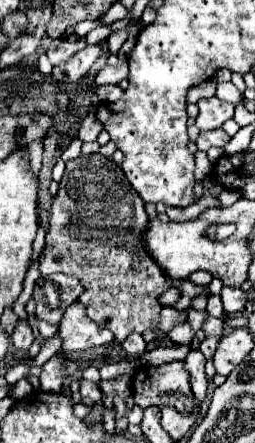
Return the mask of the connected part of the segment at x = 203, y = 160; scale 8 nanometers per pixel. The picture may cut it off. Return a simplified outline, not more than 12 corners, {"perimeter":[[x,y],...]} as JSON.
{"perimeter":[[205,152],[195,154],[195,178],[211,174],[213,164]]}

